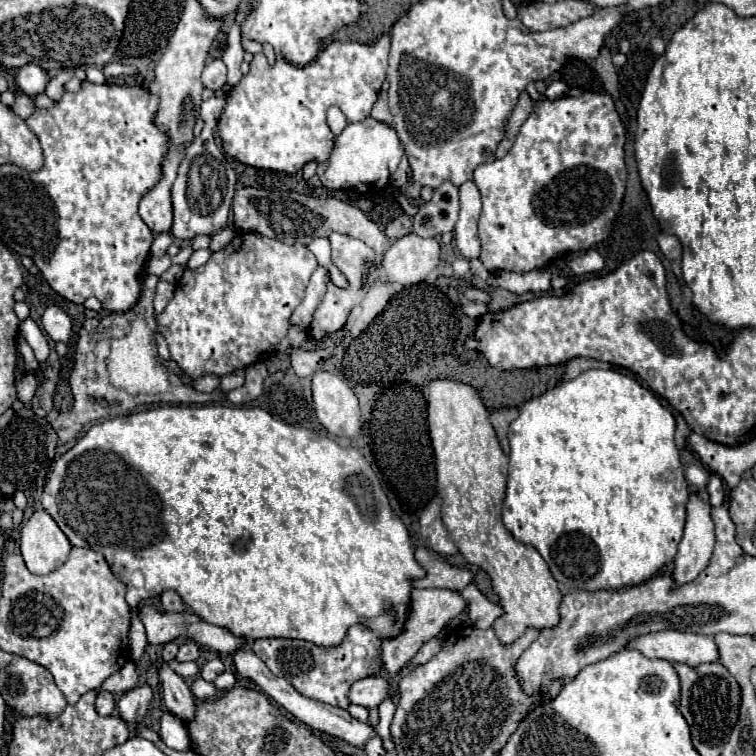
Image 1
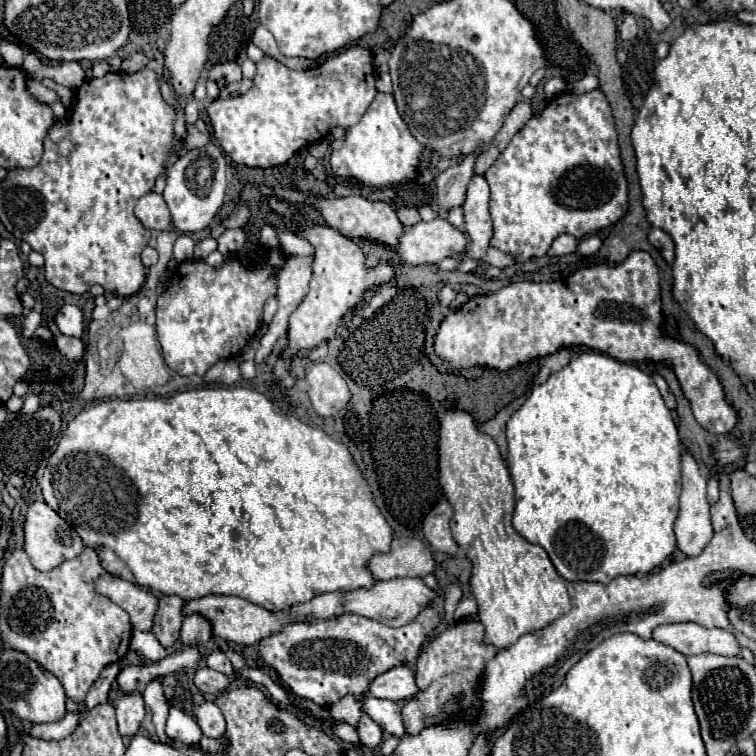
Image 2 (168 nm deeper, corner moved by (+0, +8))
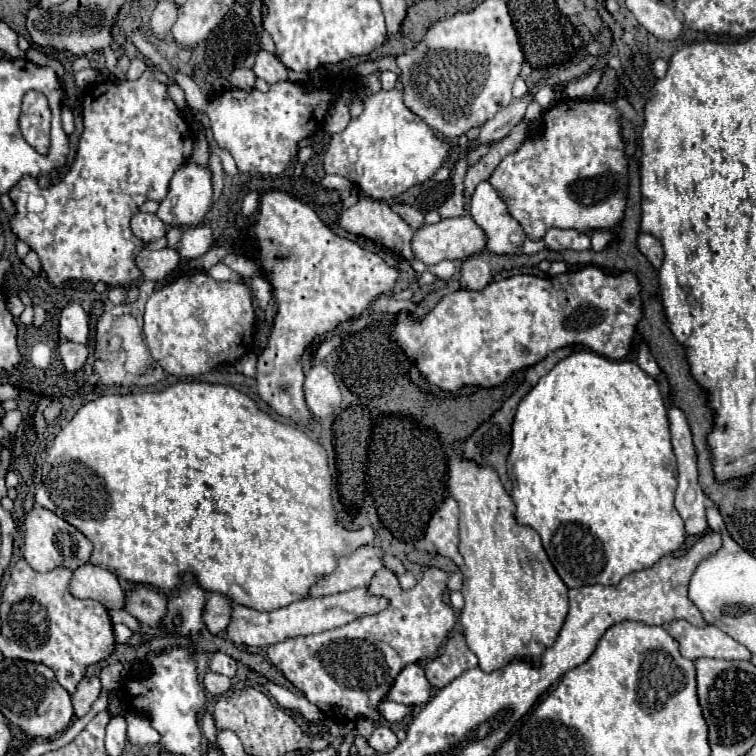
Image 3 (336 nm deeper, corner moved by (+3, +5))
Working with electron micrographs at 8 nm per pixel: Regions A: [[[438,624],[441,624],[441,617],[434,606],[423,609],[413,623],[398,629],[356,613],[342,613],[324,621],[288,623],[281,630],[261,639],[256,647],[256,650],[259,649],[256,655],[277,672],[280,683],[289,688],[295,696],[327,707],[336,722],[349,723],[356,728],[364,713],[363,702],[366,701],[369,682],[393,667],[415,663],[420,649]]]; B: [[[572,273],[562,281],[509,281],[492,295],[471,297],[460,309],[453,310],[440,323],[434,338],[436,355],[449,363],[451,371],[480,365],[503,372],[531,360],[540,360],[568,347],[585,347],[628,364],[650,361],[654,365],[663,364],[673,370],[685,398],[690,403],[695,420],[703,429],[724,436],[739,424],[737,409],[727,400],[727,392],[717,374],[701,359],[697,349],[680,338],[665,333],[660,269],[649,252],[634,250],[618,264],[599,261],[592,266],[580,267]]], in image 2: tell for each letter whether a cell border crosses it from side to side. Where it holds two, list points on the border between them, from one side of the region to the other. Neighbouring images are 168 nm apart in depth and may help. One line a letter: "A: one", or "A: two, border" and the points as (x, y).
A: two, border (366, 694), (364, 692), (354, 695), (346, 694), (327, 707)
B: one

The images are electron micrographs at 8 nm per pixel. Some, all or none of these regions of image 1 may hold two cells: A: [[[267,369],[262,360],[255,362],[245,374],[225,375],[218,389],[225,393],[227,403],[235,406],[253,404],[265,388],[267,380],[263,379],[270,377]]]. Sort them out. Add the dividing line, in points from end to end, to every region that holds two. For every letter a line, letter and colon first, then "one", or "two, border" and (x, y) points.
A: two, border (245, 374), (244, 381), (240, 386), (224, 392)

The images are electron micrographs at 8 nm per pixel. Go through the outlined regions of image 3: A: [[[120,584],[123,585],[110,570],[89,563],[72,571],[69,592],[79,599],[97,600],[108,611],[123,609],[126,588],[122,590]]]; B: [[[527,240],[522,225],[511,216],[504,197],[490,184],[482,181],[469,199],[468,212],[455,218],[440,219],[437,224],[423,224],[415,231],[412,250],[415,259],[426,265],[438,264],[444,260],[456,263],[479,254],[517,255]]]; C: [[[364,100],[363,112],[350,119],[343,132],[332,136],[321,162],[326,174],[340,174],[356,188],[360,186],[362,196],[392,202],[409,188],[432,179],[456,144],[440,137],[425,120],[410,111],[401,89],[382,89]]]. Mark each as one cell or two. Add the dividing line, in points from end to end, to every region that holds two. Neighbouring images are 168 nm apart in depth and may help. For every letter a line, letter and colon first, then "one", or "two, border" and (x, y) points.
A: one
B: two, border (468, 211), (469, 215), (485, 233), (485, 253)
C: one

